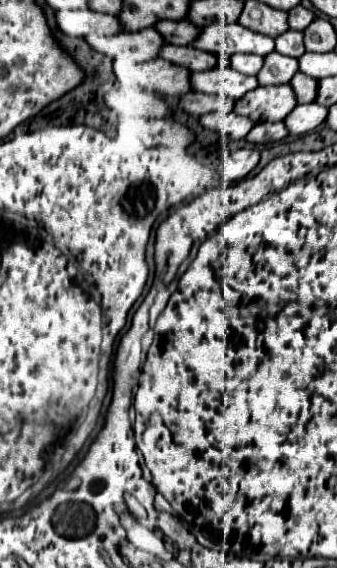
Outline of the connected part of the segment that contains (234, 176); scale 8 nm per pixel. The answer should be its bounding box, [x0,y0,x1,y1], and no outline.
[223,148,260,182]

